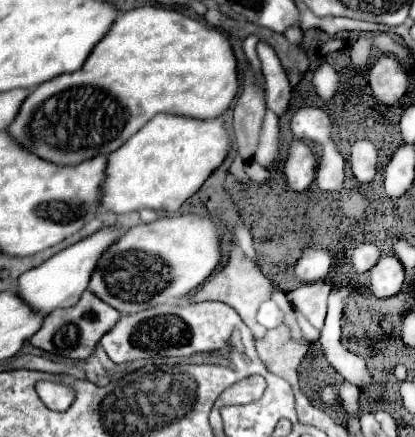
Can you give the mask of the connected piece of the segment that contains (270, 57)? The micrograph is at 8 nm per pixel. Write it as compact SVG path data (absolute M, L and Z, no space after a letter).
M257 43L257 55L261 61L261 73L265 77L265 101L267 107L283 115L287 111L289 99L291 99L291 85L287 81L287 75L279 63L277 53L267 43Z

